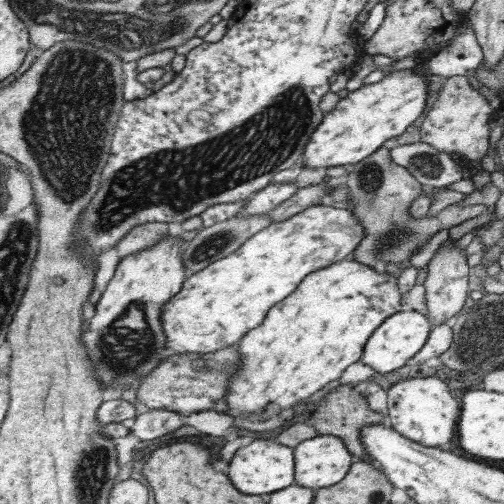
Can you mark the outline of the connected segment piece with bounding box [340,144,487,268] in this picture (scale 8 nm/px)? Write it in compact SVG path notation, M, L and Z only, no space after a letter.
M389 144L379 147L368 158L347 167L345 177L340 181L341 188L346 189L347 208L351 208L353 215L365 230L365 237L361 238L356 250L349 258L360 261L361 264L373 268L377 260L383 262L403 262L409 260L429 238L436 236L443 229L450 229L467 218L475 218L477 214L485 212L487 206L483 204L457 206L450 204L437 214L430 215L428 211L421 218L411 218L409 207L413 199L421 194L422 185L405 170L397 166L389 157Z

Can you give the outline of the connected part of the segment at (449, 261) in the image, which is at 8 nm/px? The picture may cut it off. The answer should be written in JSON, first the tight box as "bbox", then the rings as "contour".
{"bbox":[422,239,469,326],"contour":[[[449,239],[445,246],[439,246],[425,266],[426,276],[422,285],[425,289],[427,318],[435,324],[434,326],[452,321],[455,314],[461,312],[461,308],[465,306],[465,300],[467,300],[469,272],[465,261],[465,250],[457,248],[456,242],[457,240]]]}

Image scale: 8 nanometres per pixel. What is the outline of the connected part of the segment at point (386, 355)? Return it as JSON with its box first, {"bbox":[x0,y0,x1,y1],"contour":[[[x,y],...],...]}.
{"bbox":[361,311,432,372],"contour":[[[419,311],[394,312],[382,320],[381,324],[372,332],[371,338],[364,344],[361,361],[365,366],[371,367],[377,372],[391,372],[399,366],[407,366],[412,356],[421,350],[431,328],[432,326]]]}

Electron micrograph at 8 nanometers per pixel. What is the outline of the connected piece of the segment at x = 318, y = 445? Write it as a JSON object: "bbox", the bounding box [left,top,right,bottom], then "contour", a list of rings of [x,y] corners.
{"bbox":[294,435,351,490],"contour":[[[317,435],[294,449],[296,483],[317,490],[339,483],[349,472],[351,456],[339,437]]]}

